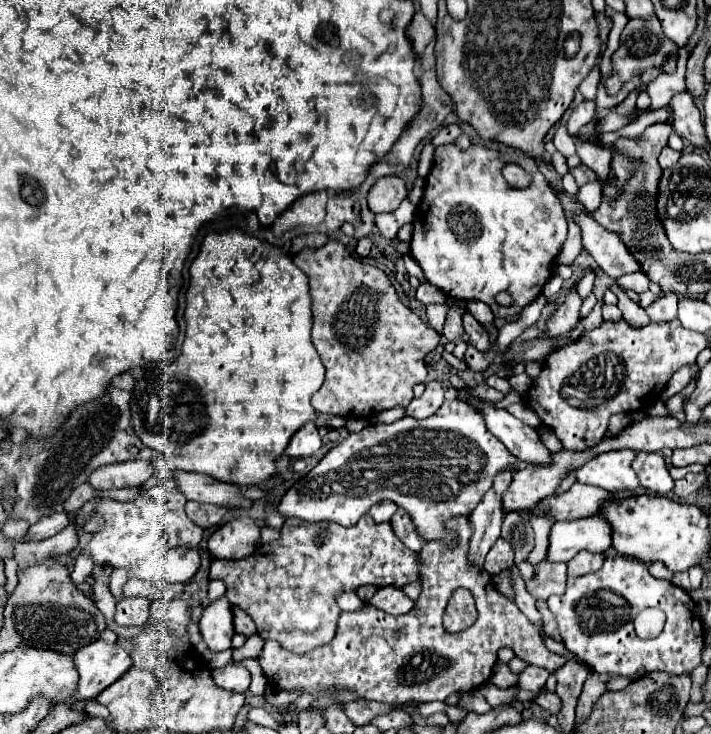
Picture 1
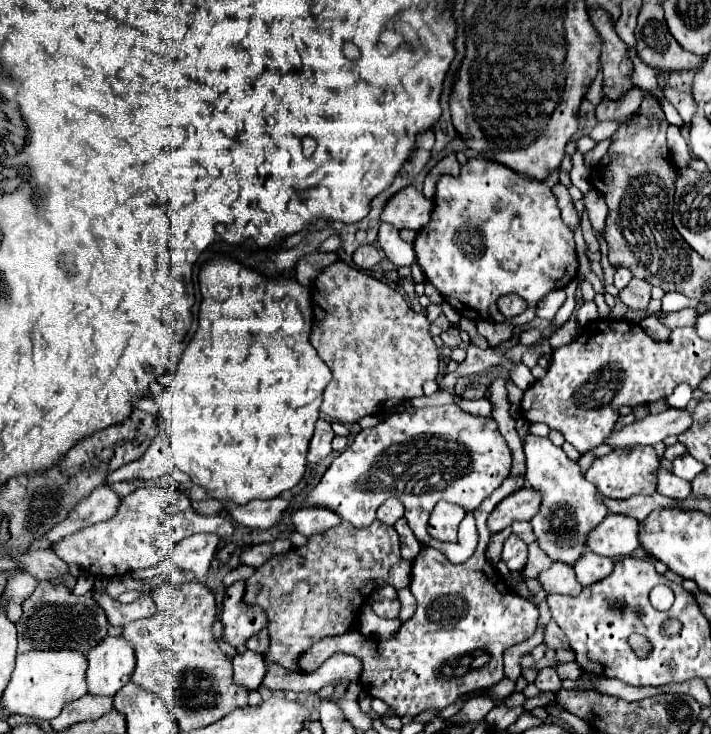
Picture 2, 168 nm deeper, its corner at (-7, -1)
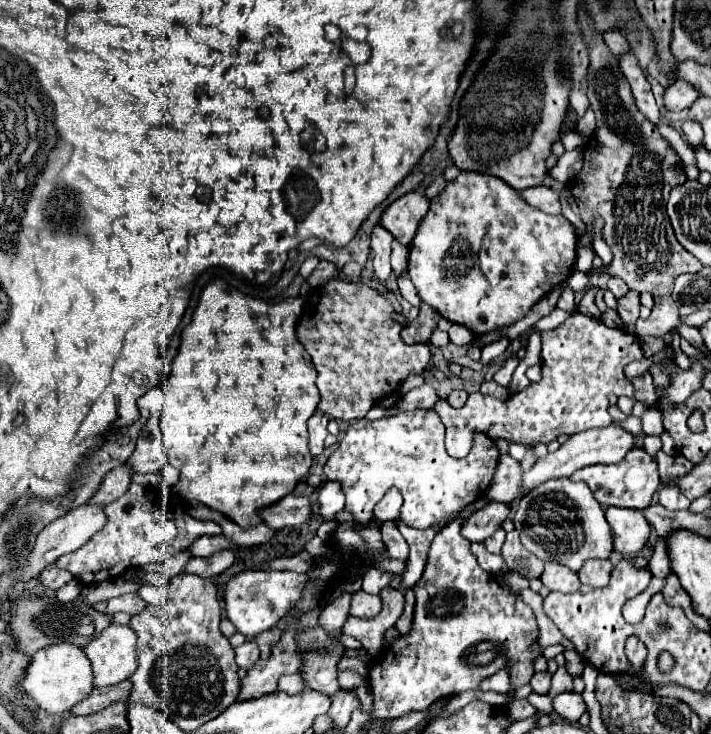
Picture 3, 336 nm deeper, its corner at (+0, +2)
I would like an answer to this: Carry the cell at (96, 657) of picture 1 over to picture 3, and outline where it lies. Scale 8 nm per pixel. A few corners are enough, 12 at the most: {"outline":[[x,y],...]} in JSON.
{"outline":[[109,624],[83,650],[93,686],[137,668],[129,626]]}

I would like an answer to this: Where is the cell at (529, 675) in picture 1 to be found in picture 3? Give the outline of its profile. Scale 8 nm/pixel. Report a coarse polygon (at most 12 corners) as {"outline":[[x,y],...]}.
{"outline":[[535,672],[529,684],[533,692],[547,694],[549,672]]}

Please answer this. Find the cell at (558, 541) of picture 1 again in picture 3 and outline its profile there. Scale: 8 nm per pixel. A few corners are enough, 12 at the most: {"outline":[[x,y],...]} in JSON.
{"outline":[[609,508],[613,550],[623,556],[647,544],[641,512]]}

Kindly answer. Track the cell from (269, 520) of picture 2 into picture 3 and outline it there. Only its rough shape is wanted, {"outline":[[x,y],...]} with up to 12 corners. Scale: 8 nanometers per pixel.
{"outline":[[287,494],[261,508],[273,530],[309,520],[311,500]]}

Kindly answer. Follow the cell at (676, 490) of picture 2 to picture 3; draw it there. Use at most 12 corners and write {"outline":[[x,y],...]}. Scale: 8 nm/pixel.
{"outline":[[677,484],[659,490],[659,504],[669,510],[687,508],[691,502]]}

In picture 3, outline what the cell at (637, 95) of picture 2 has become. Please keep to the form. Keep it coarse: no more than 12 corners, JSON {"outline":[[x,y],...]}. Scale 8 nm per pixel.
{"outline":[[593,108],[577,124],[577,132],[591,134],[595,130],[595,112]]}

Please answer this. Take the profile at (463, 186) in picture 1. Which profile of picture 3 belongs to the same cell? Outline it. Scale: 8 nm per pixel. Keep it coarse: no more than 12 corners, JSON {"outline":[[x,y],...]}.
{"outline":[[461,172],[409,244],[423,302],[481,336],[577,258],[563,215]]}

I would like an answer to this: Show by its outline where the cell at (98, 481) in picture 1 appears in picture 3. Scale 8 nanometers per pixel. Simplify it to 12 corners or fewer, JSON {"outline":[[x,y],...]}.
{"outline":[[151,416],[127,460],[133,472],[151,474],[167,464],[159,418]]}

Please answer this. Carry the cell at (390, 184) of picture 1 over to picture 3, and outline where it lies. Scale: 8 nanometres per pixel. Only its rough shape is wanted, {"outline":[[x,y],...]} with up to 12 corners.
{"outline":[[407,192],[389,204],[381,226],[409,244],[429,198]]}

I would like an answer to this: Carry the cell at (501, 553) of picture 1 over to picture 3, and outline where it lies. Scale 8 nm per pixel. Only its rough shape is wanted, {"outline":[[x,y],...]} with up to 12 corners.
{"outline":[[517,530],[507,534],[501,556],[511,572],[539,578],[543,562],[523,548]]}

